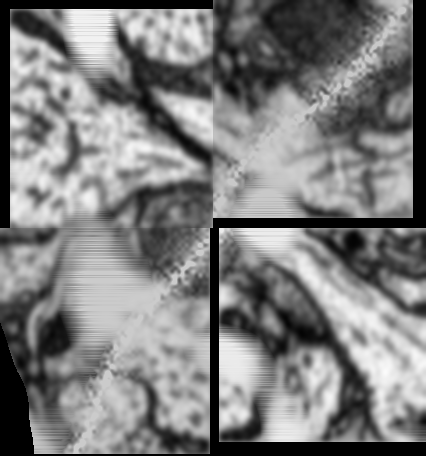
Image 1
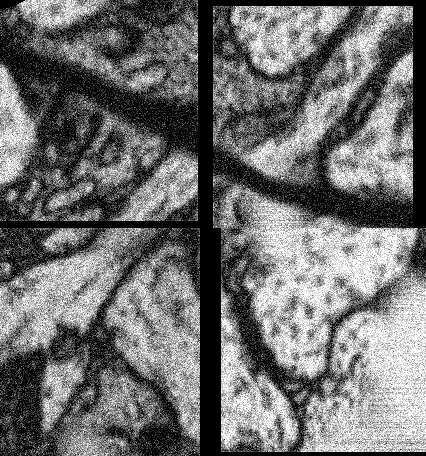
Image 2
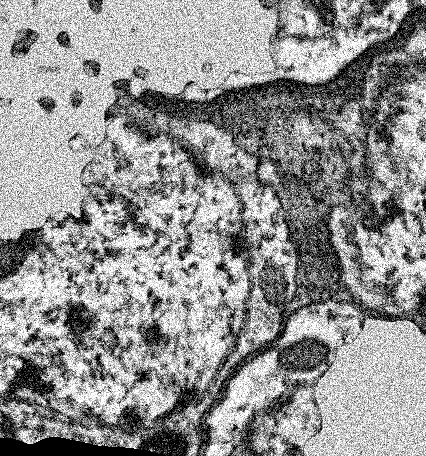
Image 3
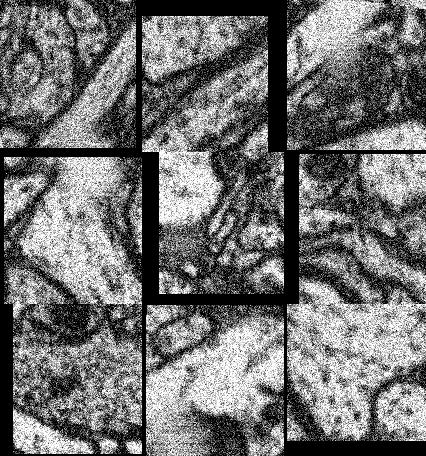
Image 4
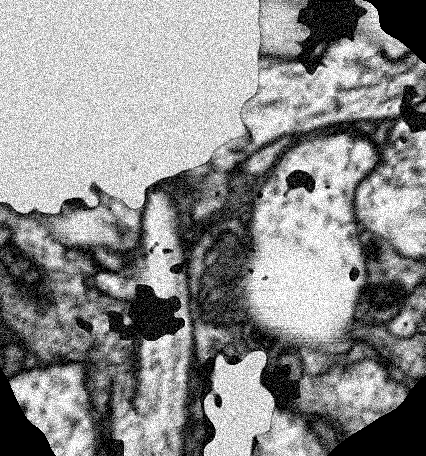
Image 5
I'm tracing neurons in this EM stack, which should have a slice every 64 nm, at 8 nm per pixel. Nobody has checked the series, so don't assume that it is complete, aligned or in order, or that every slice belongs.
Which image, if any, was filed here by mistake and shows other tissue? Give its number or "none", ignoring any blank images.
3

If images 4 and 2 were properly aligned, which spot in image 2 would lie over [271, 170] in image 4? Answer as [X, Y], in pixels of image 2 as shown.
[68, 107]

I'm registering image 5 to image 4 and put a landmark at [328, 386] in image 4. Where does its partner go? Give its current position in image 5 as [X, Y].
[320, 165]

